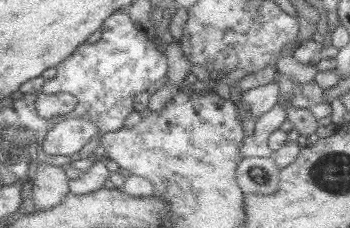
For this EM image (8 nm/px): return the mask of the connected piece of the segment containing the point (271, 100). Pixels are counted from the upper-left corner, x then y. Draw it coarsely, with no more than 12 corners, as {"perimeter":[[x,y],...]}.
{"perimeter":[[272,82],[243,93],[237,105],[258,121],[281,100]]}

